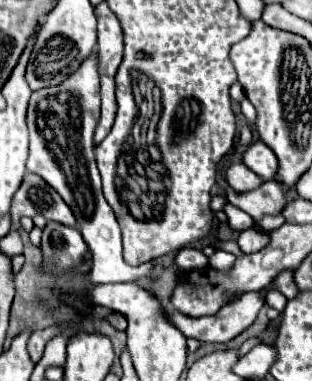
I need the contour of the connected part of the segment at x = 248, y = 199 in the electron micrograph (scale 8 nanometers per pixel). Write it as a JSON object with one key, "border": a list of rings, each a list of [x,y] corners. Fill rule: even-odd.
{"border":[[[275,179],[265,181],[257,189],[245,191],[245,193],[237,193],[229,185],[225,185],[223,191],[231,205],[245,211],[253,219],[261,219],[263,215],[279,215],[281,209],[295,197],[295,193],[283,195],[283,191],[279,191],[279,183],[275,183]]]}

